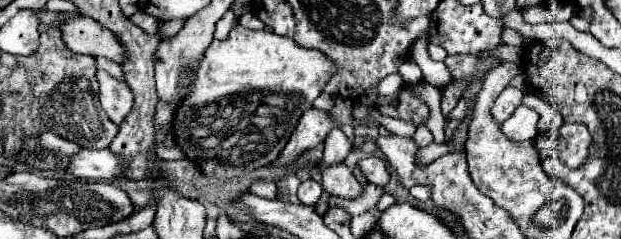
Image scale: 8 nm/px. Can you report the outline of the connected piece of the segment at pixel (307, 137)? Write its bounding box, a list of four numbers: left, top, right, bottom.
[277,107,355,164]

